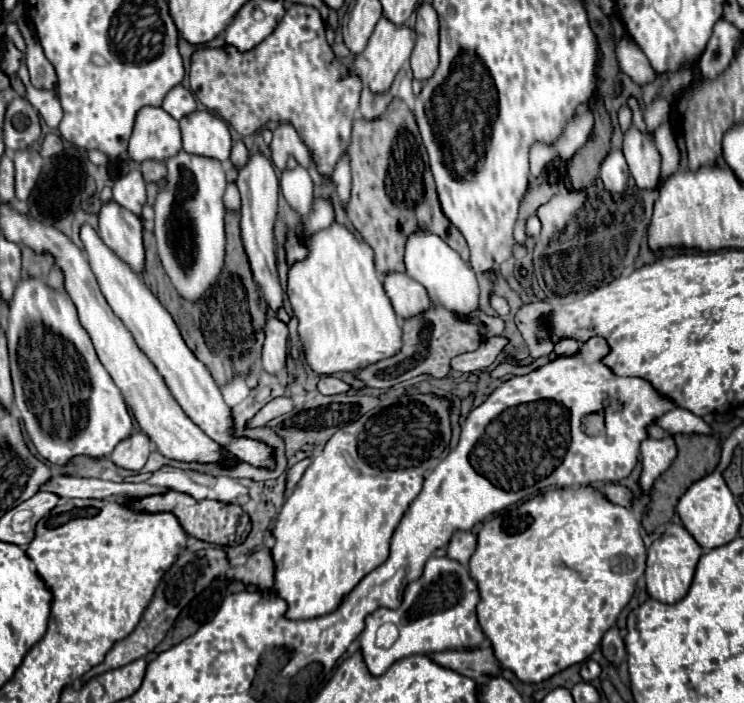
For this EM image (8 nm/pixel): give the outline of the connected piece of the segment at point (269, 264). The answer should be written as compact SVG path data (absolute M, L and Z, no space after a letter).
M258 152L256 156L250 156L248 164L238 170L236 186L242 196L242 208L240 208L242 240L244 240L244 248L246 248L250 266L252 266L254 280L262 288L268 306L278 310L284 302L280 280L278 280L278 270L276 270L276 260L274 260L274 220L276 220L276 202L278 202L280 184L274 174L272 162L262 152Z

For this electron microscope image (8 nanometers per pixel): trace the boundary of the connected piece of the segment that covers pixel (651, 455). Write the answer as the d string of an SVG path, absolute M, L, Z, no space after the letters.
M667 436L661 440L654 438L646 438L640 446L640 456L642 456L642 472L638 478L638 486L642 490L642 494L648 494L652 490L654 480L668 470L668 466L672 464L677 456L677 447L671 436Z

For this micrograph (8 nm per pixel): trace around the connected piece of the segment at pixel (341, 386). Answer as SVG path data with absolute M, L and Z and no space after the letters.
M322 376L320 382L318 382L318 390L326 396L334 396L334 394L344 394L348 390L352 390L350 384L342 382L340 378L334 378L334 376Z

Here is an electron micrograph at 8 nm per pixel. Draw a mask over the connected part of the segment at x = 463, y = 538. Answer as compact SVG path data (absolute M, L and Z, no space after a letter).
M466 530L454 532L454 536L448 542L448 558L458 560L462 566L468 566L470 556L476 550L476 536Z

